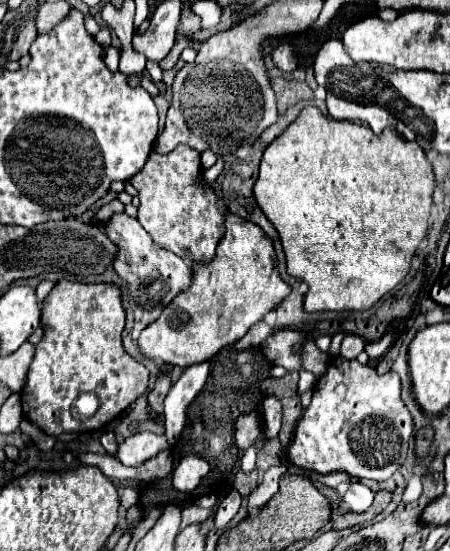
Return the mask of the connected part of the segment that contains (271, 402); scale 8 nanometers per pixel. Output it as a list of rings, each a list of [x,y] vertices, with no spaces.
[[[267,396],[263,400],[263,418],[265,418],[265,432],[267,438],[273,440],[281,432],[281,420],[283,420],[283,406],[275,396]]]

